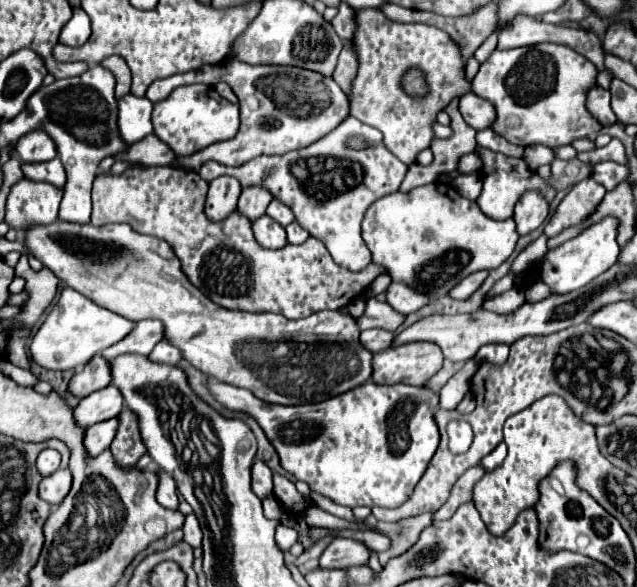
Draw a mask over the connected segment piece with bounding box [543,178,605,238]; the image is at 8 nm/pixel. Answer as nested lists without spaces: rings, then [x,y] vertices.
[[[587,178],[575,184],[573,190],[563,198],[555,214],[545,224],[543,228],[545,236],[553,238],[565,228],[585,222],[597,210],[603,196],[605,196],[605,188],[601,188],[601,184],[597,184],[593,178]]]

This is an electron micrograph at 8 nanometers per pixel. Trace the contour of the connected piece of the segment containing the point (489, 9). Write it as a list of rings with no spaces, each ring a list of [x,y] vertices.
[[[489,2],[485,8],[467,14],[467,16],[439,16],[435,12],[419,12],[409,10],[397,4],[387,4],[383,8],[383,14],[387,14],[389,20],[401,20],[401,22],[421,22],[429,26],[437,26],[445,30],[461,48],[463,60],[467,60],[487,36],[495,32],[497,24],[497,4]]]

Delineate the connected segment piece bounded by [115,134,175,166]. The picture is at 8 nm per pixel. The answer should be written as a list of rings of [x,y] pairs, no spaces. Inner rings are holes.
[[[149,134],[145,136],[145,140],[131,144],[127,152],[117,154],[115,158],[125,160],[125,162],[141,162],[145,166],[169,166],[175,162],[173,150],[169,150],[167,144],[157,140],[155,134]]]

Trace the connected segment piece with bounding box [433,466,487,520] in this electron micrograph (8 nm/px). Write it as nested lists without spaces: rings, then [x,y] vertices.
[[[483,466],[469,468],[469,470],[457,480],[457,484],[455,484],[453,490],[451,490],[449,500],[433,514],[433,518],[435,518],[435,520],[447,520],[447,518],[455,514],[455,510],[457,510],[461,504],[471,502],[471,498],[473,498],[473,486],[483,478],[485,472],[487,472],[487,470],[485,470]]]

